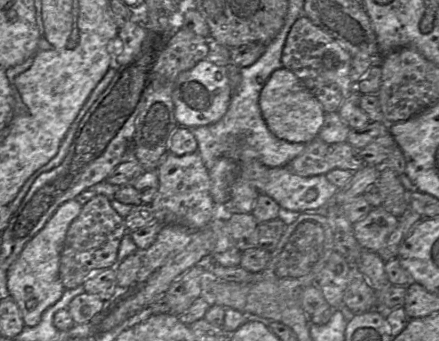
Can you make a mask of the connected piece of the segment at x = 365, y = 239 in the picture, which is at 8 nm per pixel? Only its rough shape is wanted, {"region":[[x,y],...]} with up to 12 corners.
{"region":[[382,206],[352,224],[361,248],[378,252],[397,220]]}

